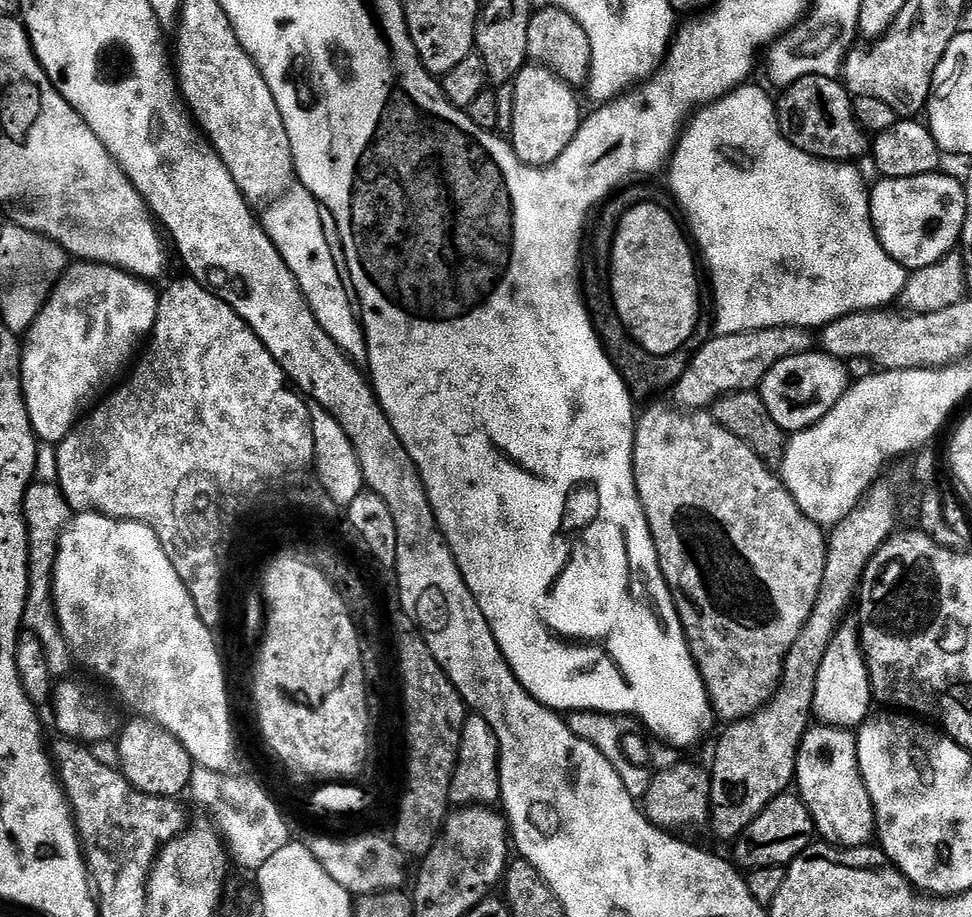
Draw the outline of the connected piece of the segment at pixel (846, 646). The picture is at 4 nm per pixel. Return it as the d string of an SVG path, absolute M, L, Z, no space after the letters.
M848 626L838 628L834 641L836 644L831 642L822 664L818 667L812 716L819 725L856 730L868 719L874 708L870 682L863 660L856 660L858 648L852 648L852 640L848 640Z

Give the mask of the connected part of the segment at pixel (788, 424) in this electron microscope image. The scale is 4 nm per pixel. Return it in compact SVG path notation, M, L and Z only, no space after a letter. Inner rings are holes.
M823 350L797 352L785 360L778 360L776 372L771 372L772 376L765 374L768 384L758 385L758 395L768 396L766 410L772 408L770 418L776 416L774 422L780 420L780 425L784 424L781 430L785 434L802 431L829 414L835 403L846 394L850 377L844 368L847 368L845 361L837 360Z

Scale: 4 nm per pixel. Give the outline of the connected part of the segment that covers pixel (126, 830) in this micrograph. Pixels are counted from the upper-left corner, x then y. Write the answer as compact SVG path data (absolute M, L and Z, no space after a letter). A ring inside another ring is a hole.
M72 738L59 739L51 743L50 754L72 808L77 836L82 846L90 846L92 858L102 856L102 848L106 852L106 840L110 840L110 850L114 844L118 846L122 840L128 840L126 836L136 836L136 840L128 840L128 852L132 852L132 844L140 852L158 852L161 846L185 831L184 808L179 799L147 796L132 788L119 770L99 765L87 745Z

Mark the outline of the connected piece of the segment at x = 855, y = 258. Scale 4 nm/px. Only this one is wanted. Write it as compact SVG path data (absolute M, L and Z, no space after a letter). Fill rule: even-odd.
M752 82L735 88L727 96L721 96L719 100L712 103L712 112L706 112L700 108L704 116L696 121L696 128L692 132L683 129L680 141L684 148L676 145L680 156L672 153L671 160L676 164L676 191L680 192L680 199L675 203L684 200L679 208L682 213L685 208L688 211L683 213L683 219L692 217L686 224L687 231L696 228L691 239L700 236L699 242L695 243L699 255L708 252L704 260L712 260L712 266L706 270L710 276L716 272L716 280L710 284L710 291L716 295L716 336L737 336L743 332L757 332L763 328L799 328L801 330L823 329L825 326L841 320L844 317L852 316L855 312L867 312L869 310L880 310L888 303L899 301L900 293L904 291L909 273L897 262L890 258L890 254L880 245L880 238L876 235L876 228L872 225L872 201L870 199L870 188L864 185L864 176L856 169L857 165L852 162L841 162L839 160L819 160L816 156L806 154L798 150L793 144L780 133L780 127L776 121L776 100L768 97L760 88L755 88Z

